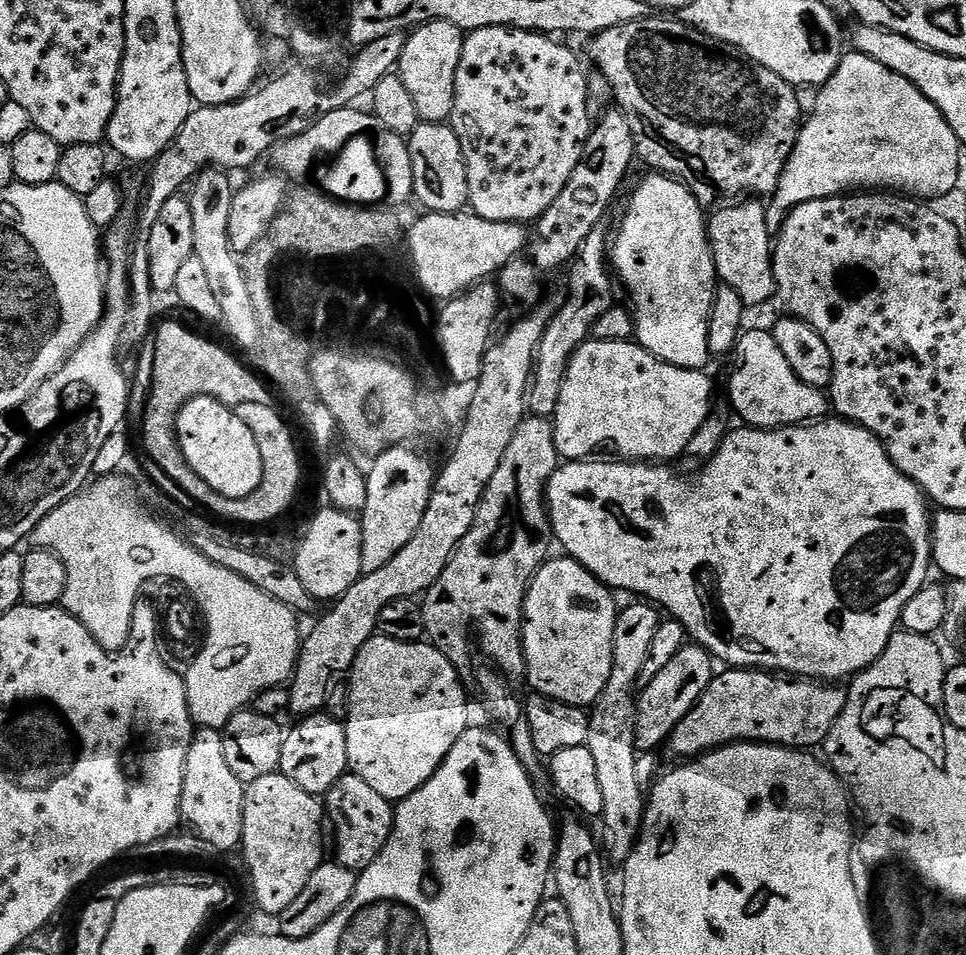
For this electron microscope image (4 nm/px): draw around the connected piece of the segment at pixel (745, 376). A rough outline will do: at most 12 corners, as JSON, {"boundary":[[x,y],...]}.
{"boundary":[[771,331],[736,343],[728,396],[750,428],[794,428],[829,415]]}

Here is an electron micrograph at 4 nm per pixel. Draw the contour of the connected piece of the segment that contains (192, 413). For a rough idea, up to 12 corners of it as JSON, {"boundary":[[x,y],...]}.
{"boundary":[[205,396],[176,419],[184,462],[219,496],[262,482],[250,426]]}

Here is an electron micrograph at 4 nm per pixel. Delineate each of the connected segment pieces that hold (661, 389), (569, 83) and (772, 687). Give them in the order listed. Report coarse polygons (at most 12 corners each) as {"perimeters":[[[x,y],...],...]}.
{"perimeters":[[[589,338],[554,417],[568,462],[683,457],[714,411],[704,370]],[[539,32],[465,35],[450,127],[467,207],[535,222],[594,122]],[[713,675],[666,748],[751,738],[816,750],[847,701],[828,682]]]}

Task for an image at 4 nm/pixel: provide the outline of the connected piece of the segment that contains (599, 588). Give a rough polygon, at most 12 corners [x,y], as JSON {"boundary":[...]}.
{"boundary":[[545,560],[524,599],[533,693],[587,709],[612,669],[613,589]]}

